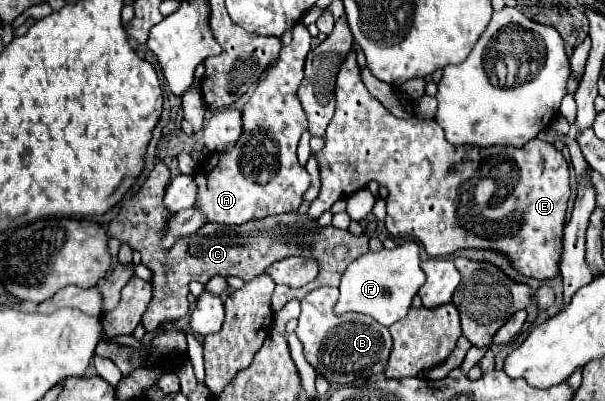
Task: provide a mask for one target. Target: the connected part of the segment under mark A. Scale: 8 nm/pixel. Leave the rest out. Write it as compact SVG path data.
M297 23L293 27L293 41L285 45L281 49L281 55L267 67L265 77L257 83L257 89L241 109L241 119L243 119L241 139L237 139L231 151L211 153L207 155L207 161L199 165L195 173L195 185L197 185L195 209L205 215L207 223L241 225L247 223L249 219L263 219L275 213L297 211L297 207L301 205L301 197L311 185L311 175L297 161L297 143L301 133L307 129L307 119L297 99L297 87L303 79L303 63L309 49L311 49L311 35L303 23Z

